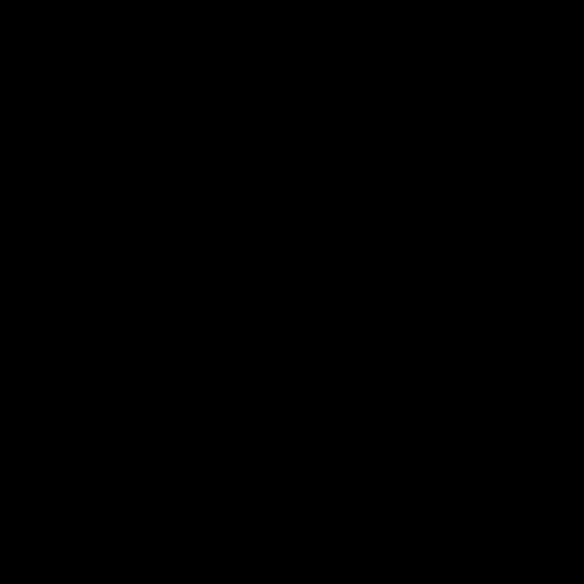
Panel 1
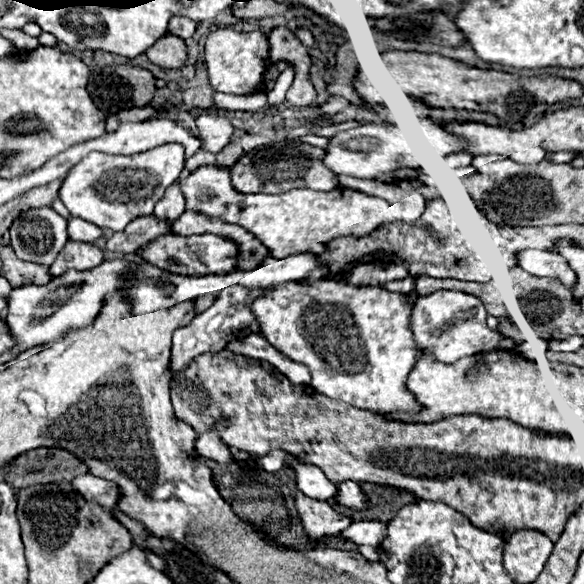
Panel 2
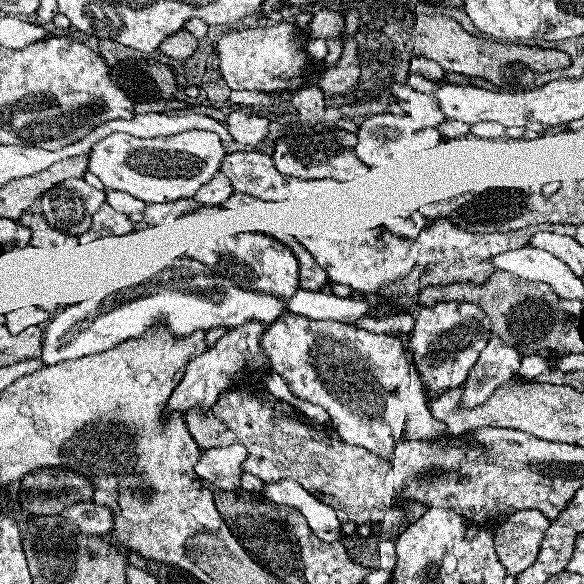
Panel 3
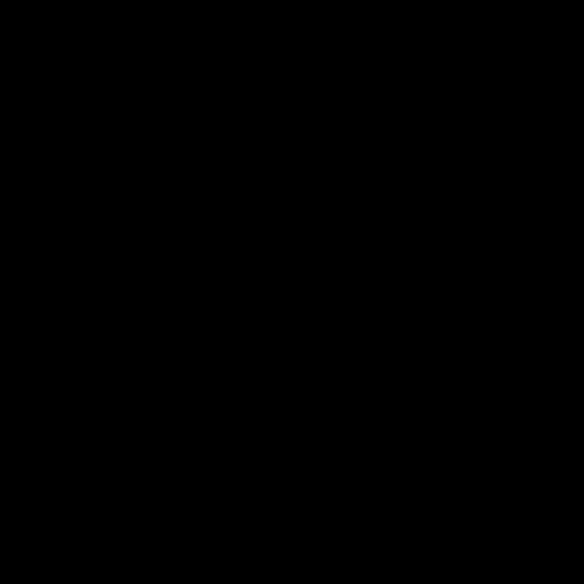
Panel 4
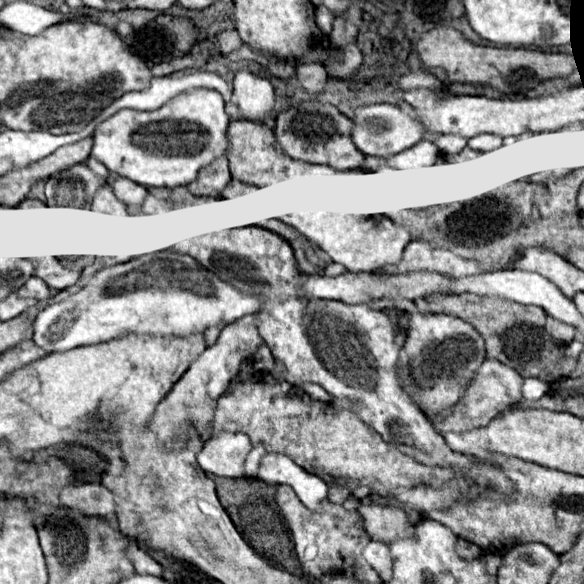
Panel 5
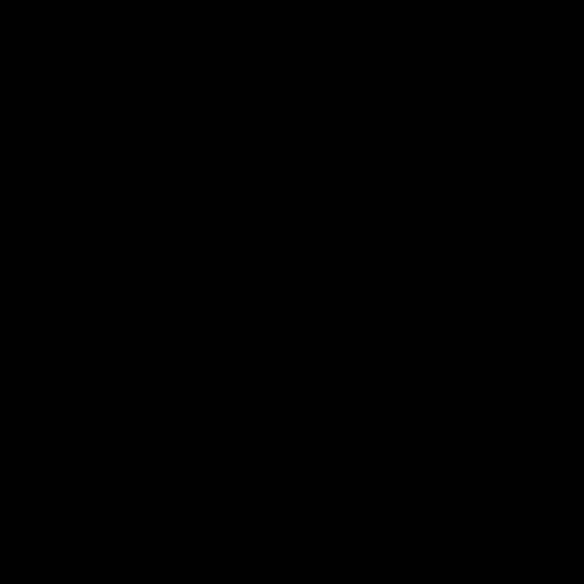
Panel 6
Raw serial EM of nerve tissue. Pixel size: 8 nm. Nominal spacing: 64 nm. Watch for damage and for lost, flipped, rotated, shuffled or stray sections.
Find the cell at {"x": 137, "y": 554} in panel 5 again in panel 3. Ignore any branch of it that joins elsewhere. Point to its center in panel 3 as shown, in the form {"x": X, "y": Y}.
{"x": 137, "y": 578}

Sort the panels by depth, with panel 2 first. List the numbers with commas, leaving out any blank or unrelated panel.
2, 3, 5

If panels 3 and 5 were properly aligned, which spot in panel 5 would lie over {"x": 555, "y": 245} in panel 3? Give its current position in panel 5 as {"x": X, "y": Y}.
{"x": 547, "y": 267}

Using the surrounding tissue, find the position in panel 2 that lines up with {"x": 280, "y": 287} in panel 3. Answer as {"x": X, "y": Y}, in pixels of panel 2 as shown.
{"x": 224, "y": 272}

